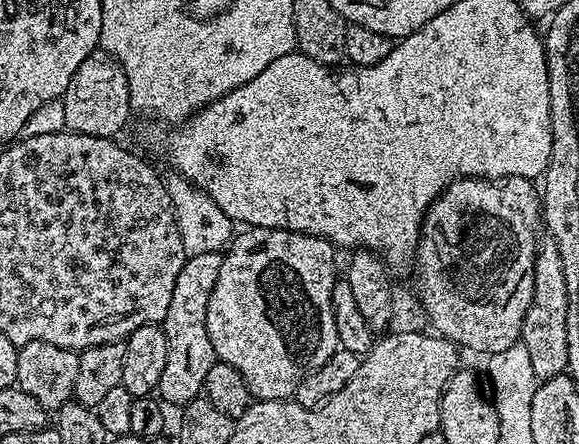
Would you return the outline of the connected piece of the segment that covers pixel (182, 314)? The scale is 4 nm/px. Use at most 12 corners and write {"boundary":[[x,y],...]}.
{"boundary":[[221,253],[186,257],[163,322],[160,400],[202,396],[213,366],[207,303]]}

